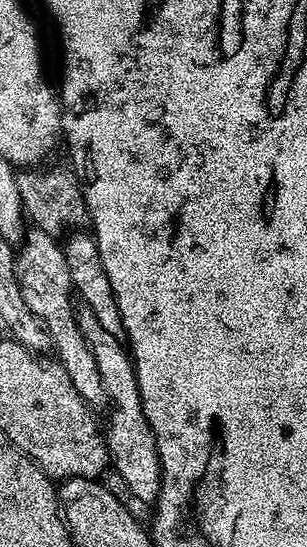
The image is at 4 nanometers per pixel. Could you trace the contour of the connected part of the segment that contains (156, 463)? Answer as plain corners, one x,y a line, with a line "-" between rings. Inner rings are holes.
81,302
75,303
74,316
78,319
78,329
82,337
86,339
96,358
96,366
106,395
112,401
109,405
110,421
104,424
104,439
109,463
113,471
118,472
120,478
124,478
125,484
129,485
129,489
141,501
153,505
158,500
158,491
162,488
162,467
154,435
144,418
133,359
124,347
123,341
117,336
108,334
108,330
104,330
96,314
92,314
92,306

